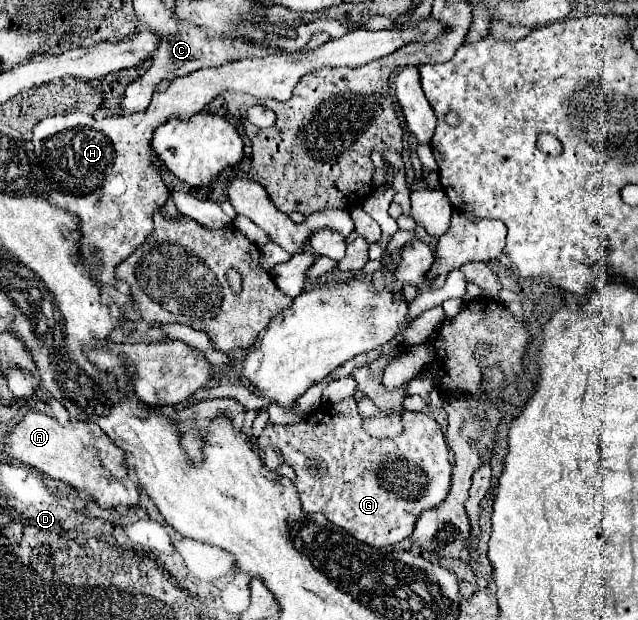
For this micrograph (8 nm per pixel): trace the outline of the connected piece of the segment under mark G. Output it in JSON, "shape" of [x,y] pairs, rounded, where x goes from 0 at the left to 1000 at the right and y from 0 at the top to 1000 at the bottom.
{"shape":[[[542,642],[542,645],[530,648],[530,652],[508,652],[505,661],[476,671],[476,677],[467,681],[467,684],[461,684],[461,687],[417,684],[417,690],[414,690],[411,700],[404,703],[404,716],[408,716],[408,723],[417,719],[417,716],[433,719],[433,726],[442,732],[445,745],[451,745],[451,748],[461,755],[461,761],[464,761],[461,781],[464,781],[464,787],[467,787],[467,794],[470,794],[470,806],[473,806],[476,826],[505,826],[520,845],[539,852],[539,855],[549,858],[555,868],[561,868],[561,871],[567,871],[567,874],[577,874],[577,877],[586,881],[586,884],[602,884],[602,881],[611,881],[611,877],[621,877],[621,874],[639,868],[639,865],[646,861],[646,855],[649,855],[649,845],[652,845],[655,832],[658,832],[665,823],[687,816],[687,813],[699,803],[699,797],[702,797],[702,790],[705,790],[702,716],[699,716],[699,710],[696,710],[696,700],[693,700],[687,681],[683,681],[674,668],[668,668],[668,665],[630,665],[630,684],[633,684],[633,697],[630,697],[630,703],[624,703],[624,706],[618,706],[618,710],[589,710],[589,706],[580,706],[580,703],[567,694],[567,674],[561,671],[561,658],[558,658],[555,642]]]}

